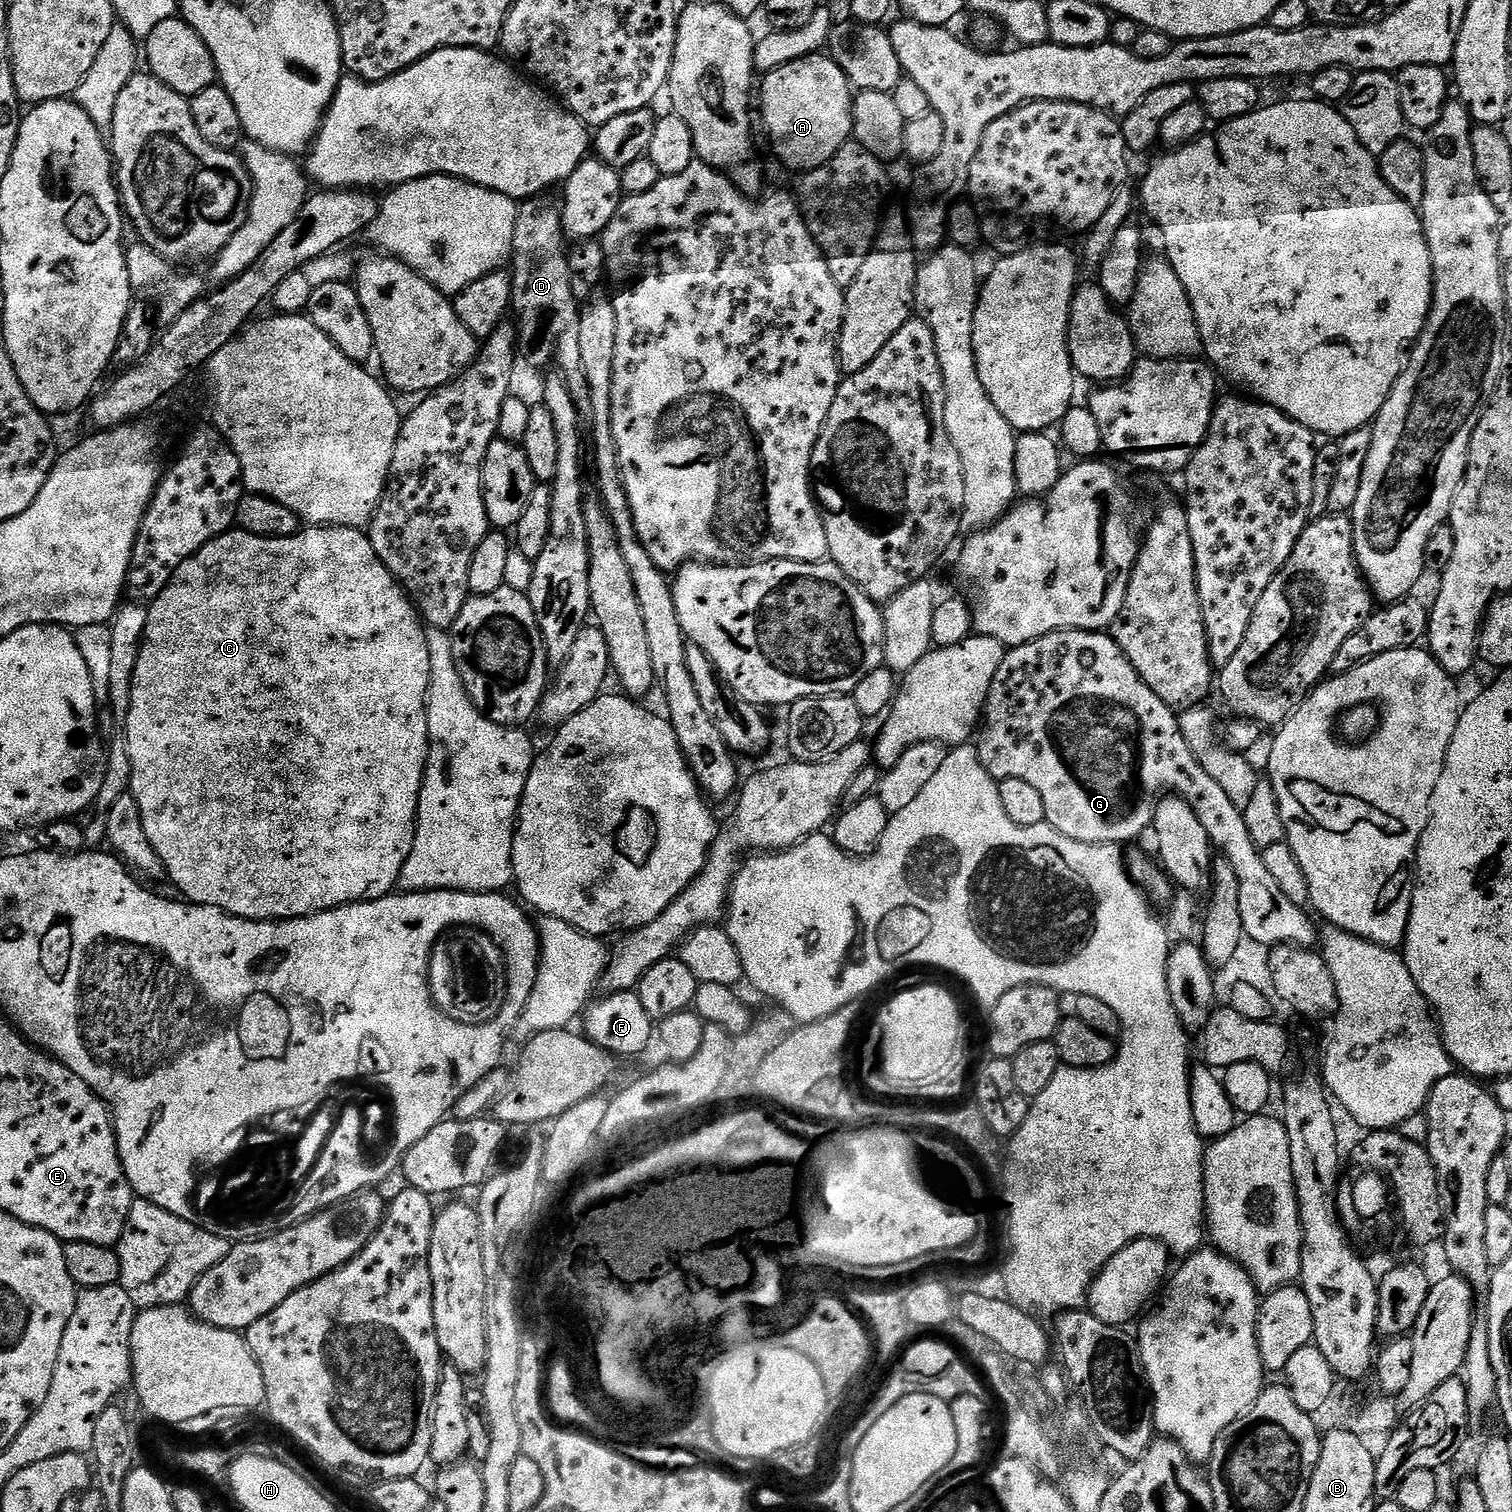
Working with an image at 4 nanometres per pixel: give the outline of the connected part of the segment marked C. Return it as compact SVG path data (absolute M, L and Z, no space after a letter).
M308 526L294 536L255 536L249 532L229 530L218 538L206 542L170 578L170 582L158 594L156 599L147 605L148 621L146 622L144 640L141 642L137 666L134 668L132 693L130 694L129 716L126 718L124 740L128 744L130 758L130 774L132 775L130 794L138 802L138 810L142 814L142 826L146 830L146 838L150 846L164 863L167 879L176 883L179 895L185 901L221 908L232 916L243 920L293 920L299 916L312 916L315 912L325 912L331 908L341 908L343 904L357 904L360 900L377 900L389 895L396 888L398 878L402 874L402 866L406 866L406 858L410 858L410 850L414 846L416 833L416 811L420 801L420 791L424 785L424 771L428 765L428 687L430 686L430 650L428 649L428 632L422 623L422 617L416 611L412 597L405 592L403 586L392 577L390 570L374 554L374 546L367 535L359 528L326 528Z

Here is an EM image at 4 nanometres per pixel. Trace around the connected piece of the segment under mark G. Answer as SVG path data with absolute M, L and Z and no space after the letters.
M1065 630L1051 632L1034 642L1026 642L1022 646L1005 651L1002 662L998 666L998 674L994 674L994 682L988 691L988 701L984 704L982 727L978 732L978 740L980 736L978 751L982 766L997 782L1006 778L1022 778L1022 782L1037 788L1038 794L1042 797L1042 803L1046 806L1045 821L1051 824L1054 830L1066 834L1066 838L1074 838L1078 842L1127 845L1127 840L1136 840L1144 831L1147 833L1151 829L1152 819L1156 813L1156 804L1160 801L1161 796L1165 794L1179 796L1180 799L1187 802L1190 810L1194 810L1194 814L1198 814L1198 822L1202 822L1202 826L1212 842L1213 849L1220 851L1221 848L1224 851L1221 853L1228 859L1230 866L1234 866L1234 874L1238 874L1238 910L1242 914L1245 936L1249 936L1255 942L1269 946L1290 944L1298 948L1312 948L1315 945L1316 928L1312 925L1311 918L1304 913L1305 909L1301 905L1290 902L1290 898L1286 898L1286 894L1282 894L1282 890L1278 890L1278 882L1274 882L1270 870L1266 870L1263 851L1257 848L1254 839L1246 828L1243 811L1240 811L1238 806L1234 806L1234 803L1230 802L1229 795L1218 786L1217 782L1214 782L1213 778L1210 778L1210 774L1196 760L1195 754L1187 745L1186 738L1182 736L1177 717L1173 708L1166 702L1162 702L1162 698L1158 698L1158 694L1154 694L1154 690L1150 690L1150 686L1146 686L1146 682L1142 682L1142 678L1126 658L1126 654L1122 654L1122 650L1107 631Z

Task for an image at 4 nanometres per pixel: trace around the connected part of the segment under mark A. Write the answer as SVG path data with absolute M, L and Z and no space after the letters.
M817 54L814 56L803 56L798 58L794 62L790 62L786 66L778 66L778 70L767 73L763 77L764 85L759 85L758 96L760 92L760 108L758 108L759 115L764 118L764 125L768 131L768 139L770 141L771 147L776 148L776 152L780 155L780 160L784 164L789 164L792 168L800 168L799 170L807 170L810 168L817 168L822 166L828 160L833 160L833 158L838 154L838 150L844 144L849 143L853 139L852 134L852 101L854 99L854 89L851 84L849 84L846 74L842 69L840 69L835 62L832 61L831 55L828 54Z

